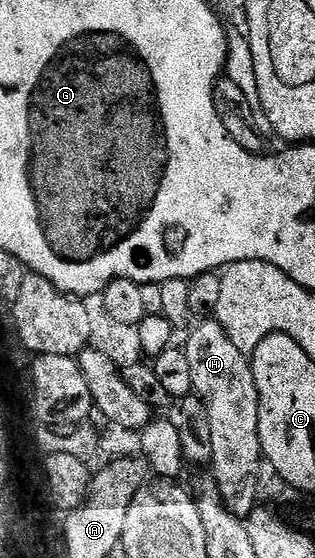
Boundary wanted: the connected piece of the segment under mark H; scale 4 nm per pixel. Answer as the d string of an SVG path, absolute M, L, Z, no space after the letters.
M205 319L196 325L183 350L192 372L193 391L205 403L211 422L211 475L229 511L246 519L258 506L259 473L263 468L256 380L248 356L237 350L218 320Z

